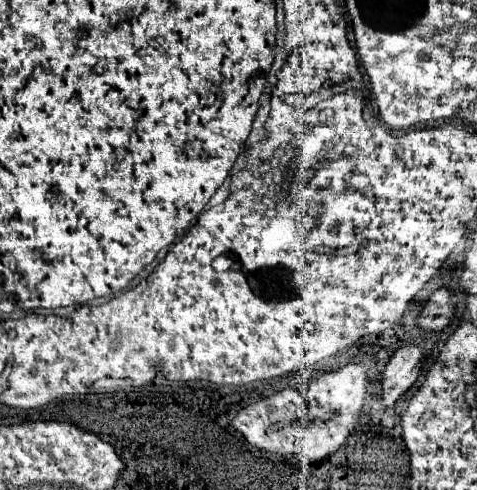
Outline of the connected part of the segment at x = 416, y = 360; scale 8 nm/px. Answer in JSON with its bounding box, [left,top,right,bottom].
[383,345,425,407]

